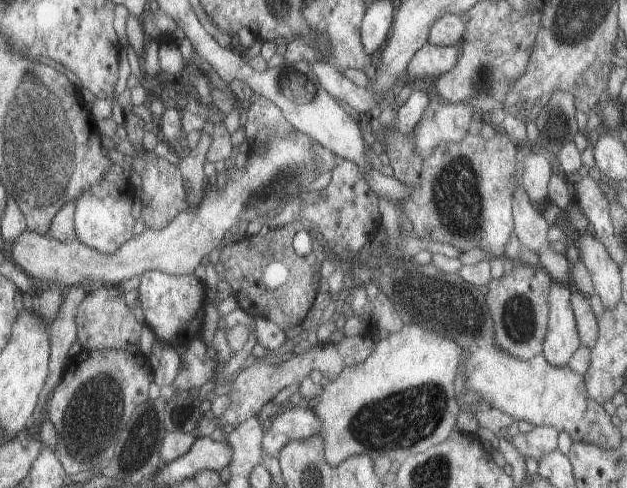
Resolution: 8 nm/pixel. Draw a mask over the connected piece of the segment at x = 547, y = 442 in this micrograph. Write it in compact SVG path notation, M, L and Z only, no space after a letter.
M536 426L532 432L512 432L512 446L516 446L524 458L530 456L538 462L542 454L556 450L558 434L560 430L552 426Z

